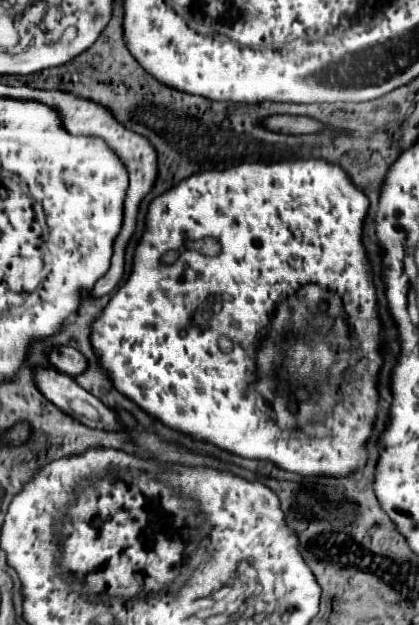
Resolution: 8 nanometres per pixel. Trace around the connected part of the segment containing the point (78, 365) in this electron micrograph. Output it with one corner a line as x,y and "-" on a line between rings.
59,346
57,350
51,350
51,352
47,352
47,356
51,358
49,362
57,368
57,370
61,370
61,372
67,372
67,374
71,374
71,376
77,376
79,372
83,372
85,370
85,358
79,354
79,352
75,352
71,346

